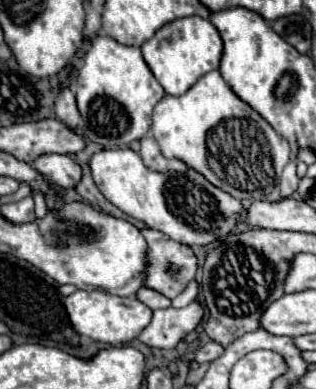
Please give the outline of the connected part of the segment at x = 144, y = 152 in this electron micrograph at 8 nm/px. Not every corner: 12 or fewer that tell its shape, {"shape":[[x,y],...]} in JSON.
{"shape":[[153,137],[141,139],[139,155],[149,171],[187,171],[183,161],[163,157]]}

